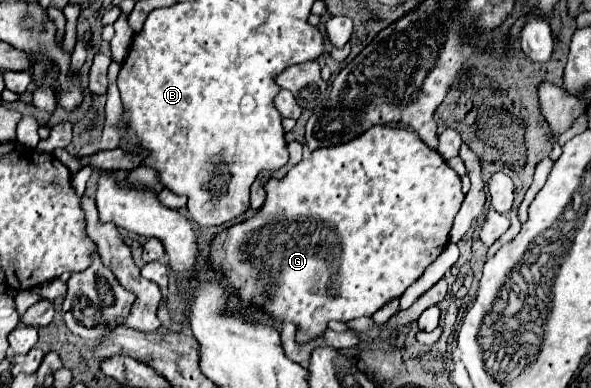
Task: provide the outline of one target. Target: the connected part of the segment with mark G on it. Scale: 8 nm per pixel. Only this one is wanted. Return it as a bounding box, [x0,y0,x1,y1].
[212,126,464,342]

